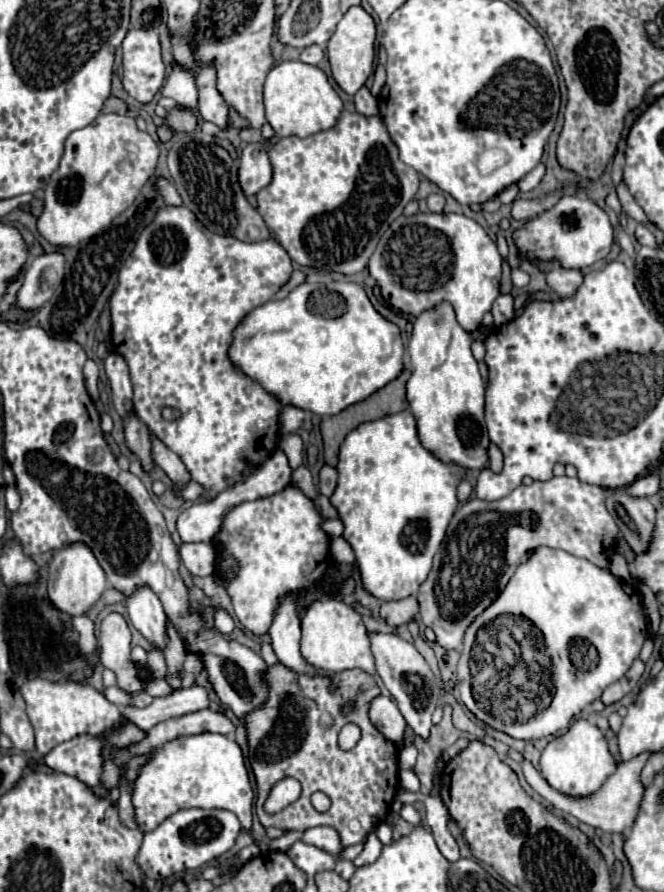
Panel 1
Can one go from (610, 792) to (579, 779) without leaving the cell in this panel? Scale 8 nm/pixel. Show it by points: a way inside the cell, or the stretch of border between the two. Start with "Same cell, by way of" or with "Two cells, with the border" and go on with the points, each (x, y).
Two cells, with the border (540, 774), (560, 794), (565, 794), (572, 798), (583, 798), (595, 794), (606, 783), (606, 780), (617, 770), (617, 763)

